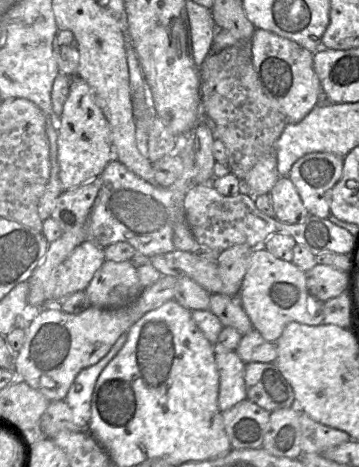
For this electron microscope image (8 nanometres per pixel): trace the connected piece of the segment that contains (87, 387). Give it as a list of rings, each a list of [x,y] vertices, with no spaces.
[[[124,333],[99,362],[80,371],[70,386],[65,401],[73,412],[74,422],[80,427],[89,427],[91,400],[96,381],[107,364],[122,349],[126,340],[127,333]]]

